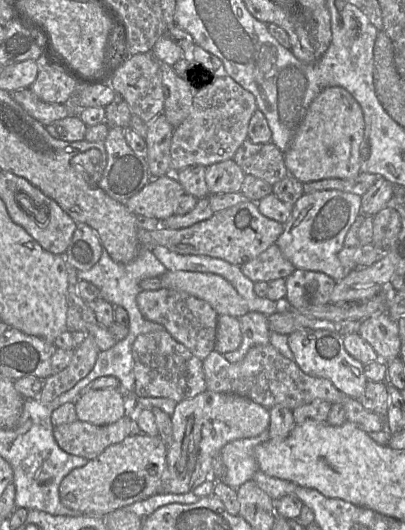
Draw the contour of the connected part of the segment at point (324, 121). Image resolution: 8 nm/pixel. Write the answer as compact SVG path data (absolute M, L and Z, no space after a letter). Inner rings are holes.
M326 87L311 102L287 150L283 152L288 174L303 184L331 178L354 178L362 171L360 146L363 140L364 117L359 103L343 87Z

